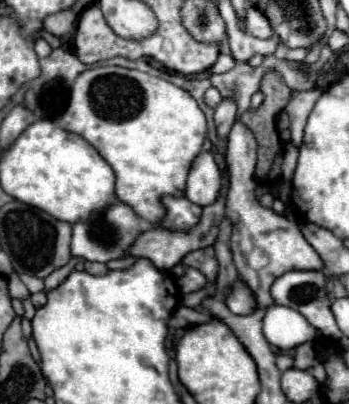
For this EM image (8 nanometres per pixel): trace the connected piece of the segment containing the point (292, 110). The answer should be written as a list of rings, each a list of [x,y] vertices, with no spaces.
[[[312,89],[312,91],[294,91],[292,99],[288,103],[288,115],[290,115],[290,133],[292,133],[292,145],[300,147],[302,145],[302,135],[304,135],[304,125],[306,119],[314,107],[314,101],[320,97],[322,89]]]

